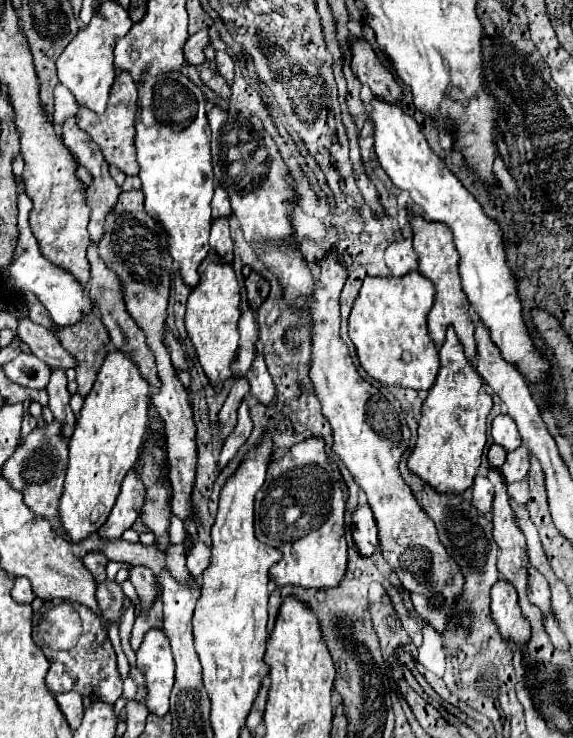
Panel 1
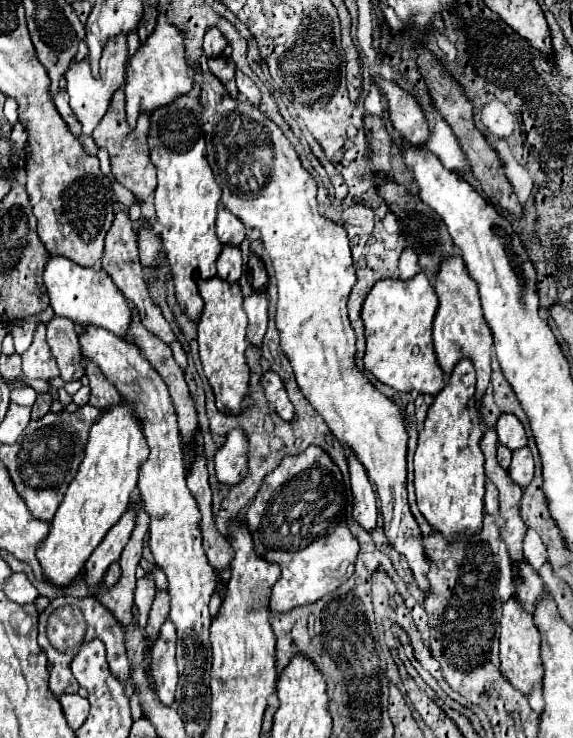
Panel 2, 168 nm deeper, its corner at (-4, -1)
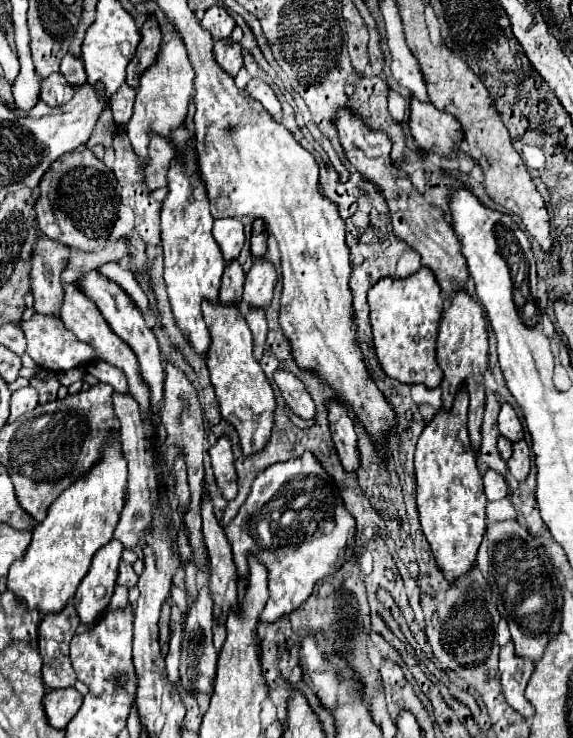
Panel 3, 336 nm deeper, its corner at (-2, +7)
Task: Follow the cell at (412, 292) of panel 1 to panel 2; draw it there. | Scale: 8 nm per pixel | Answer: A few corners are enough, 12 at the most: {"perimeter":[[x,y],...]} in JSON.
{"perimeter":[[384,279],[362,307],[364,365],[396,391],[438,395],[436,291]]}

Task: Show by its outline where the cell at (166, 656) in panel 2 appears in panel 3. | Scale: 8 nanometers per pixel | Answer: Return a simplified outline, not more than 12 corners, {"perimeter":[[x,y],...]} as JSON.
{"perimeter":[[172,605],[170,651],[166,655],[166,677],[178,679],[180,623],[182,613]]}

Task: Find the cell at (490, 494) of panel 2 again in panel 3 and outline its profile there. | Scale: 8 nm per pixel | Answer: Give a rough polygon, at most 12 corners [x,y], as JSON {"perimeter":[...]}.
{"perimeter":[[484,473],[484,493],[488,501],[506,497],[508,487],[502,475]]}

